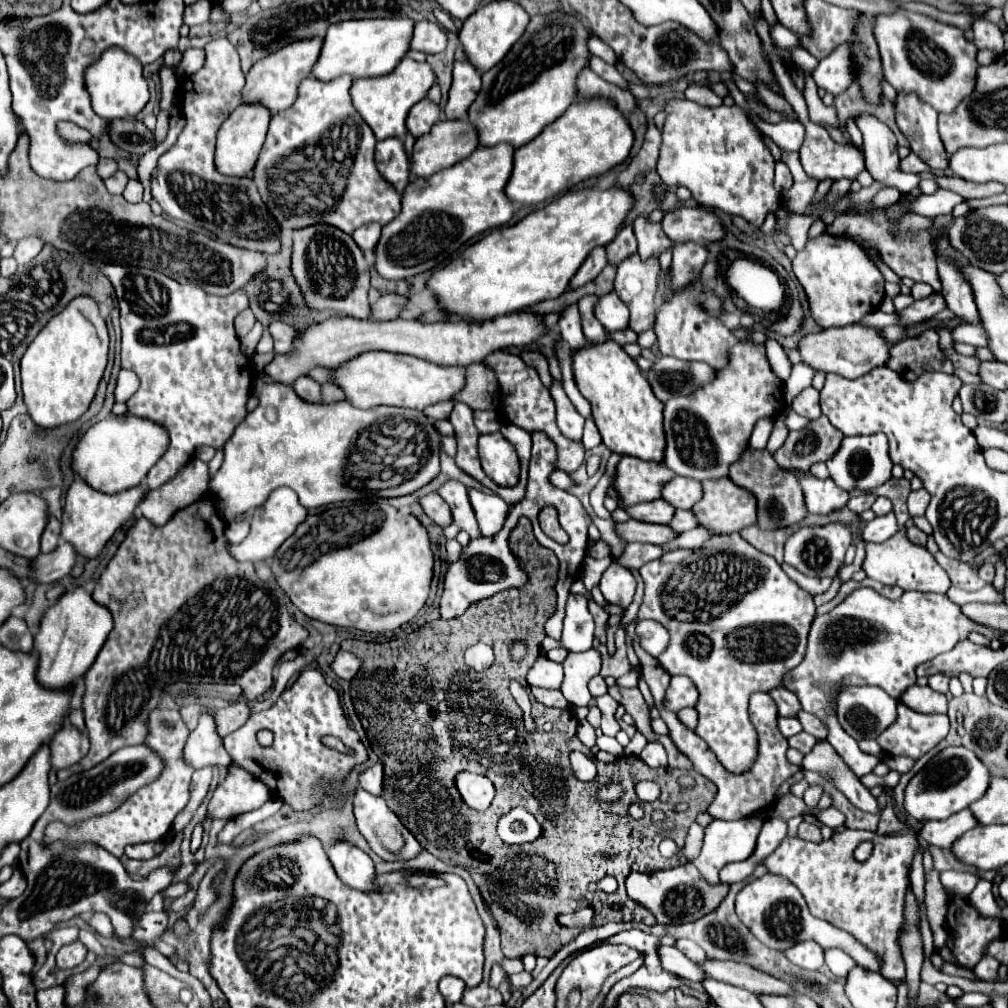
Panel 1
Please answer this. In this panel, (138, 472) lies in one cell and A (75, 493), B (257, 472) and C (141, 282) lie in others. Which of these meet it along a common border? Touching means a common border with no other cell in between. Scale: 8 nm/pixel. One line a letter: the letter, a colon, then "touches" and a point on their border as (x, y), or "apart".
A: touches (105, 492)
B: apart
C: touches (162, 429)

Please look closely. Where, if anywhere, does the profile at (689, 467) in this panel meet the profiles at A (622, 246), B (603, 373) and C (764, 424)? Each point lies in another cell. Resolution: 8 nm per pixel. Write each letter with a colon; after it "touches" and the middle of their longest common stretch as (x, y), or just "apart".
A: apart
B: touches (663, 432)
C: touches (755, 424)

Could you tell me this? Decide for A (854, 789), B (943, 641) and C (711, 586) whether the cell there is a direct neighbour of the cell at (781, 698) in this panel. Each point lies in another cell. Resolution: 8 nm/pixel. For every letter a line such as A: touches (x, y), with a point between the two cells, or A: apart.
A: apart
B: touches (794, 694)
C: touches (774, 688)

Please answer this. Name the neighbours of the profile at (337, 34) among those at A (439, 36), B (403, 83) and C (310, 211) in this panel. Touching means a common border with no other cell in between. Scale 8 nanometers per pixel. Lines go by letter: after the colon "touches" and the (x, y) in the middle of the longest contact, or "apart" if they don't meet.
A: touches (411, 35)
B: touches (382, 74)
C: touches (331, 80)

